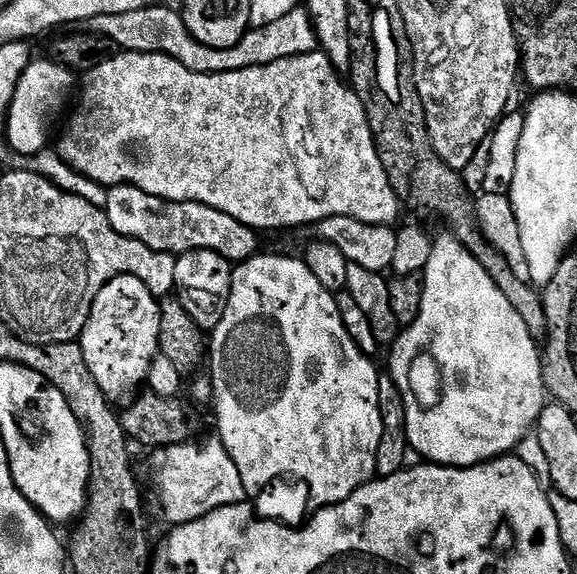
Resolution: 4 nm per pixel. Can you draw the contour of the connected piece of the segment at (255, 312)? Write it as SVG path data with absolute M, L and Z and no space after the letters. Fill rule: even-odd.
M255 253L244 262L233 267L231 276L231 290L227 300L227 307L220 319L220 324L208 338L208 377L214 386L212 407L218 413L217 437L222 439L228 456L232 456L232 464L240 468L240 480L244 480L247 495L257 496L264 488L264 483L270 482L274 474L302 474L310 486L314 486L314 498L319 498L327 506L334 506L342 502L352 492L356 492L365 482L375 477L377 468L377 448L380 446L385 426L382 423L380 404L380 388L378 379L380 370L374 367L375 359L366 354L352 340L347 332L342 317L338 311L337 297L312 276L312 268L308 268L301 257L285 258L282 254Z

